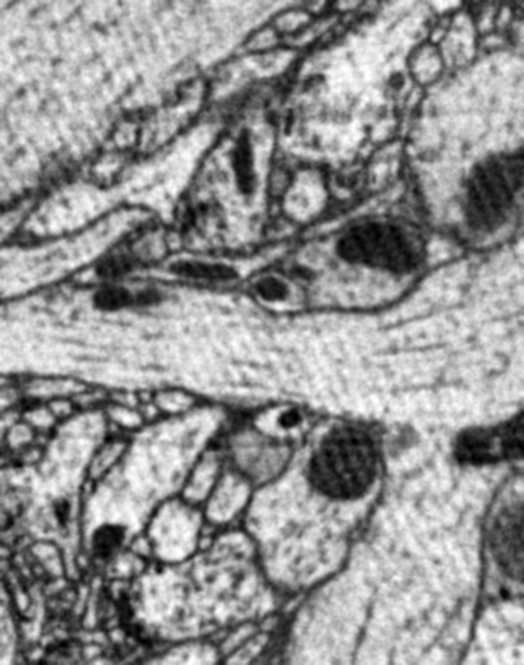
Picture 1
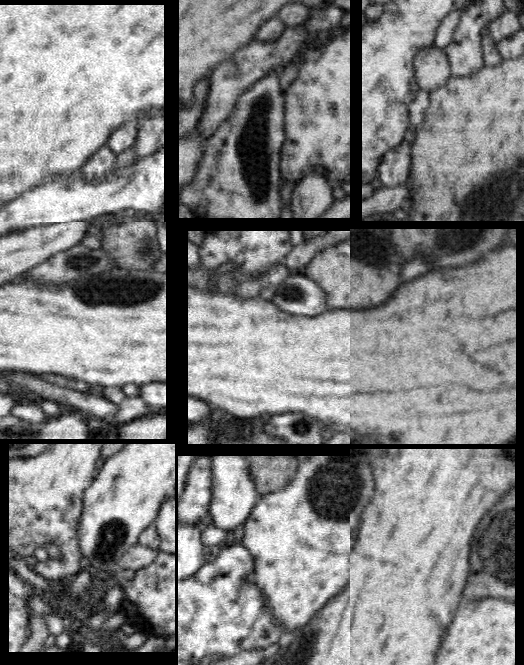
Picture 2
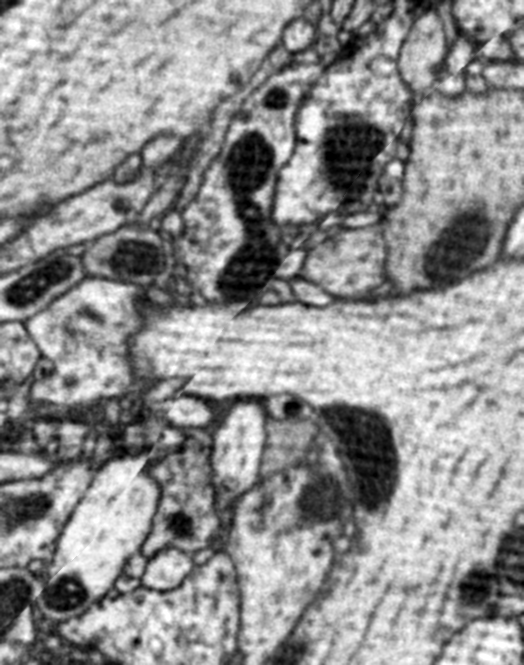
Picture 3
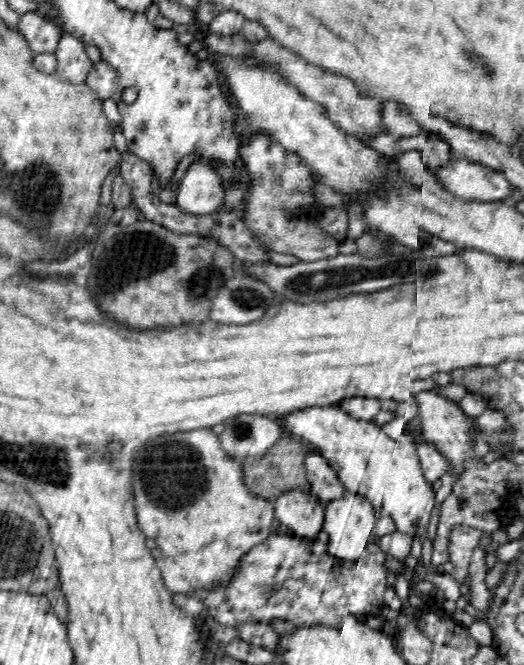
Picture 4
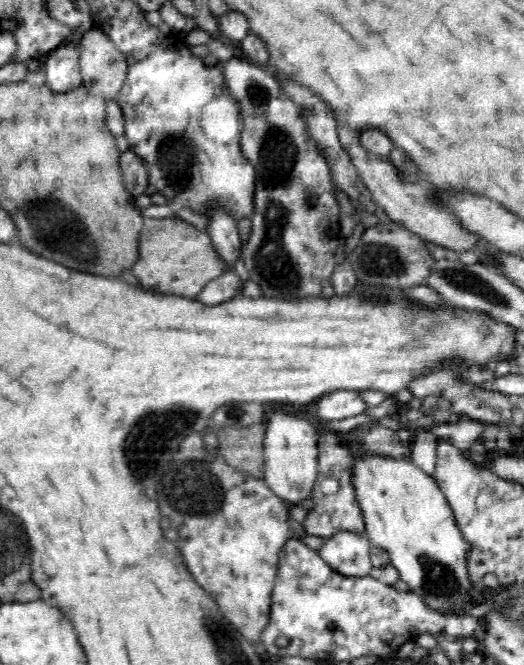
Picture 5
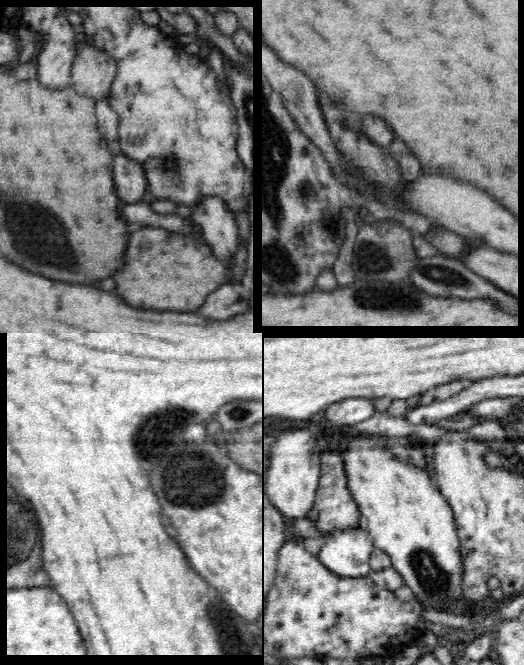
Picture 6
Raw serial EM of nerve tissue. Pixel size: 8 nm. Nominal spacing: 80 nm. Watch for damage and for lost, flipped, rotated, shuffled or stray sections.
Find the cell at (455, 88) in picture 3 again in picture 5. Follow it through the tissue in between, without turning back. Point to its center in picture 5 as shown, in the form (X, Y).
(63, 66)

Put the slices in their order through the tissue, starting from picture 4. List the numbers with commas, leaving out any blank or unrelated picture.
4, 1, 2, 6, 5, 3

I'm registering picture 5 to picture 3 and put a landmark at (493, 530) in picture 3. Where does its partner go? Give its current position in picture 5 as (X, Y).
(24, 514)

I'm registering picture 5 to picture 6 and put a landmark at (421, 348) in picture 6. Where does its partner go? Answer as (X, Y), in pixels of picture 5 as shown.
(418, 339)

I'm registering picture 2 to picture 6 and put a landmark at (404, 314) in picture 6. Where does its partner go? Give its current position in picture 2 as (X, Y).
(105, 309)

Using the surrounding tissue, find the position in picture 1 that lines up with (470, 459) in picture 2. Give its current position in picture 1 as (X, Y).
(473, 451)

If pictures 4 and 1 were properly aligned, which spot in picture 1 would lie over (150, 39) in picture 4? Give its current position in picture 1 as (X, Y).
(376, 22)

